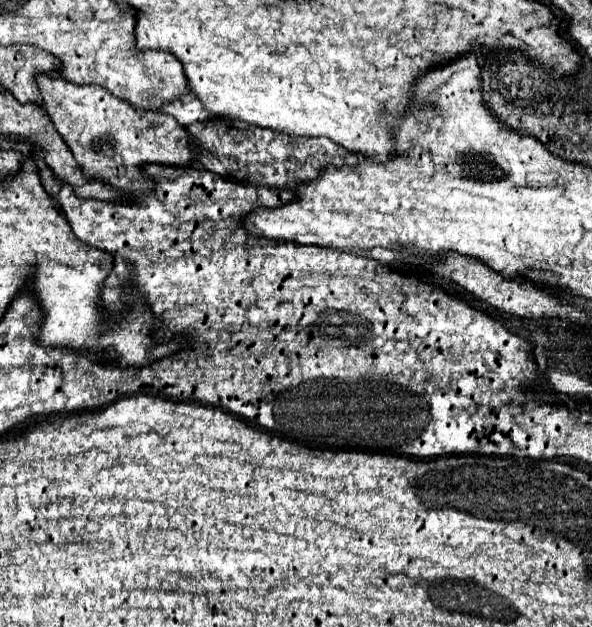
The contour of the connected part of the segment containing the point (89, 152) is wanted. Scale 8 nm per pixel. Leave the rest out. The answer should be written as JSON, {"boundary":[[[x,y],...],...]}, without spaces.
{"boundary":[[[40,75],[38,85],[52,123],[86,177],[104,179],[124,193],[152,191],[152,177],[146,175],[142,165],[192,165],[198,159],[196,151],[188,145],[190,135],[186,127],[170,115],[134,109],[130,103],[96,85],[76,85],[48,75]]]}

